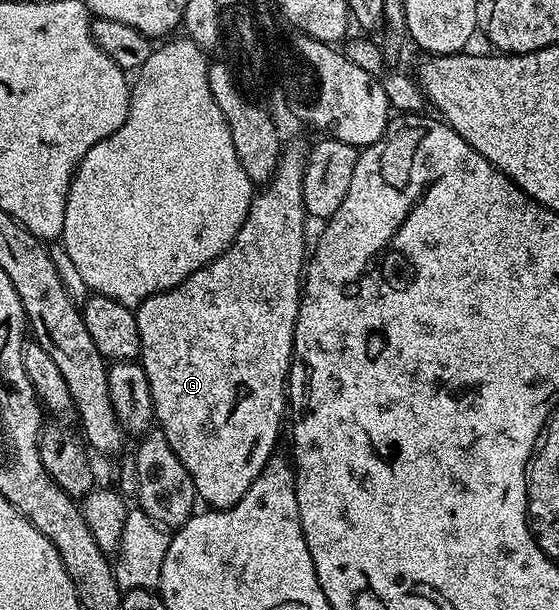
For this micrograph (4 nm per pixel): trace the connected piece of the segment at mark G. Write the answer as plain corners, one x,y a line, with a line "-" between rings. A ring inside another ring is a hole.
293,141
284,146
281,158
272,177
256,190
251,207
247,211
247,219
239,227
235,239
214,261
196,269
188,277
183,278
177,285
164,289
161,293
153,293
136,306
137,322
139,323
139,339
141,351
139,360
145,369
147,383
153,396
153,415
156,424
163,431
167,443
175,451
175,455
187,467
193,480
196,496
206,501
206,506
218,509
228,509
239,500
255,483
255,479
263,471
270,457
274,456
273,444
277,441
277,432
281,429
281,416
285,413
285,376
289,373
289,361
293,357
293,332
297,322
297,312
301,306
301,291
303,288
303,266
307,261
307,248
304,241
304,221
306,217
303,203
303,175
305,174
305,159
307,145
301,141

